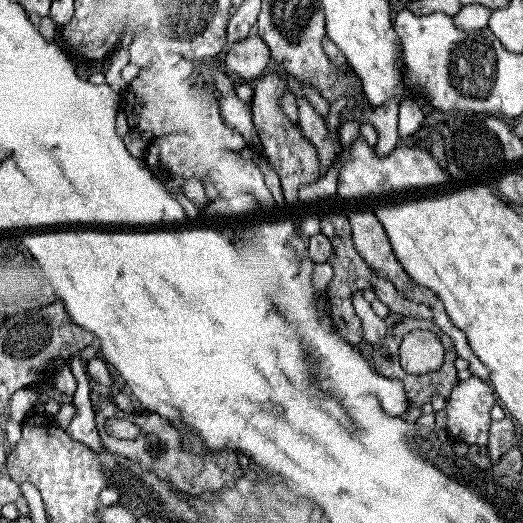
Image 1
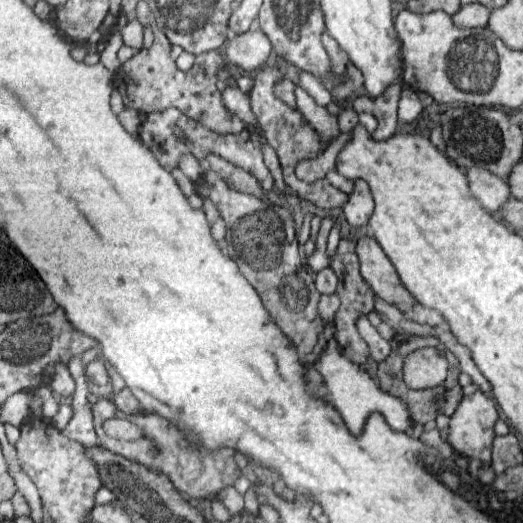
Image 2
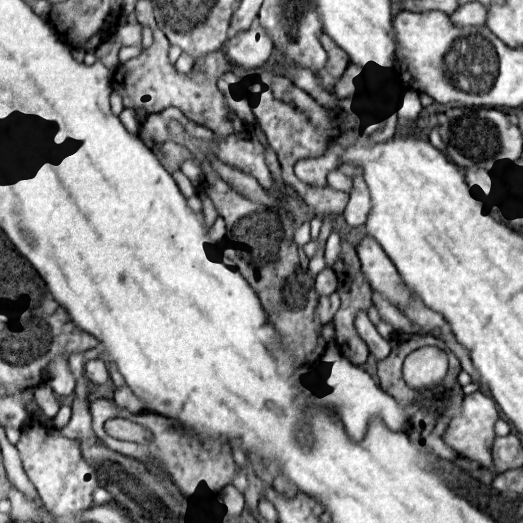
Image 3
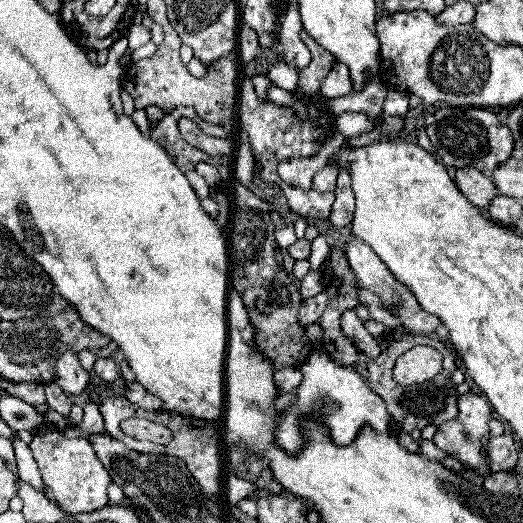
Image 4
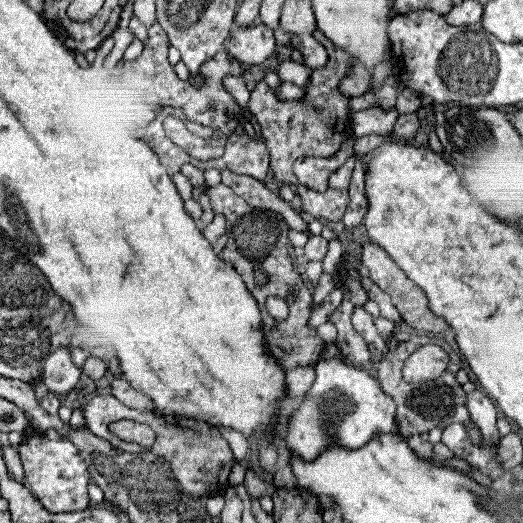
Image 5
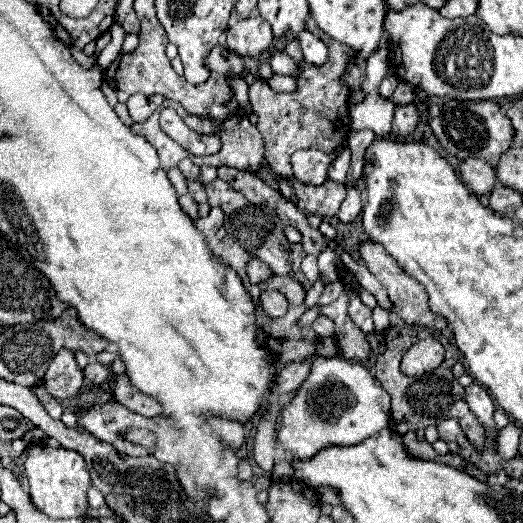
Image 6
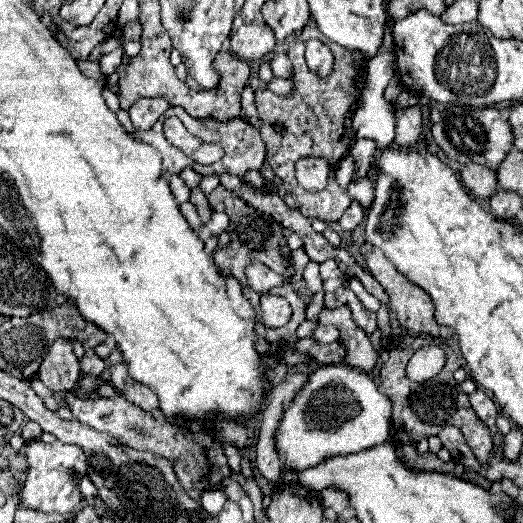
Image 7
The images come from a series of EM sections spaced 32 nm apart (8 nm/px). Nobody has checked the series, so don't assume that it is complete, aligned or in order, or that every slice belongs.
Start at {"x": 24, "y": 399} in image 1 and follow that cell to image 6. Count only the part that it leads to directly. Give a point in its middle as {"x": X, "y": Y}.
{"x": 6, "y": 423}

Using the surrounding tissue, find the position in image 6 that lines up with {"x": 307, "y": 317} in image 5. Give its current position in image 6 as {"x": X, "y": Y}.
{"x": 304, "y": 311}

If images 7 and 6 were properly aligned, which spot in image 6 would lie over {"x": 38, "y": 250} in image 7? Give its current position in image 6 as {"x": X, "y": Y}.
{"x": 41, "y": 256}

